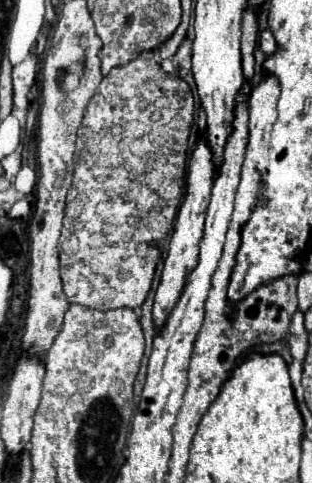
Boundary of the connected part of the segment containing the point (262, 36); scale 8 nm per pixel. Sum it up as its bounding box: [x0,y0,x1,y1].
[259,29,277,55]

